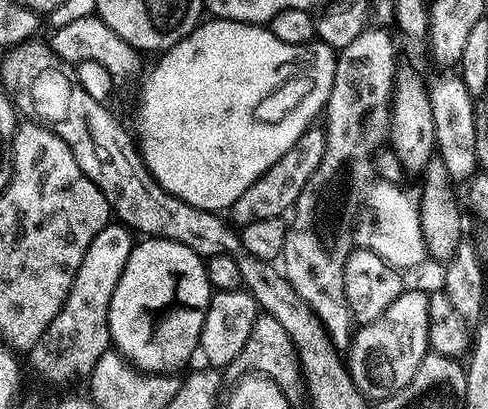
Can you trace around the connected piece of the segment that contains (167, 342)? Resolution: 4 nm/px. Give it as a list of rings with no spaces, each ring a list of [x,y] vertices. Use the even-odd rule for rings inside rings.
[[[141,239],[133,247],[130,258],[122,270],[122,278],[114,290],[114,298],[110,298],[108,334],[115,351],[132,367],[147,374],[179,373],[179,368],[192,355],[197,355],[202,326],[213,291],[212,285],[208,282],[205,261],[198,254],[194,254],[194,250],[173,240]]]

